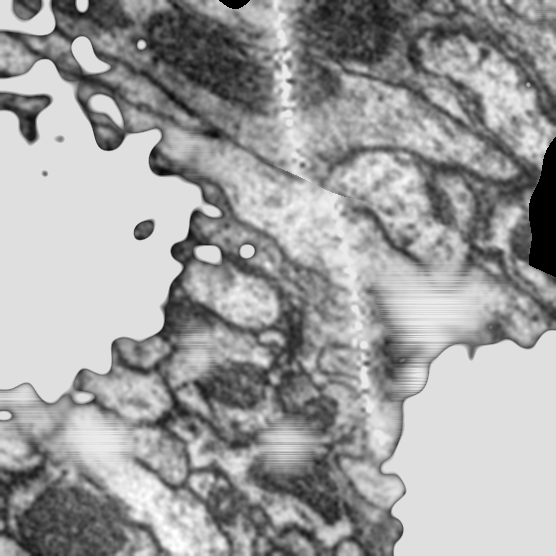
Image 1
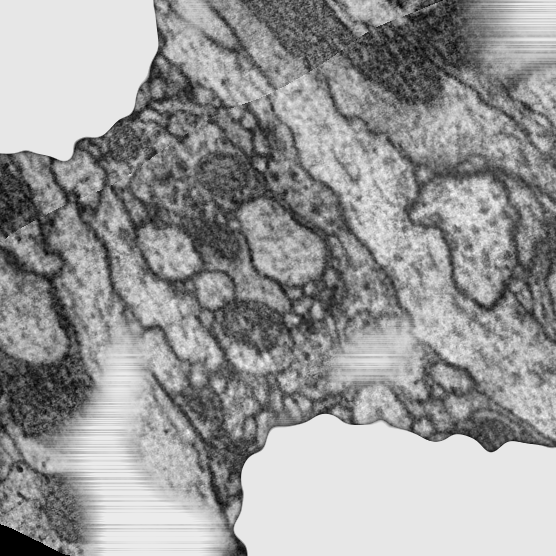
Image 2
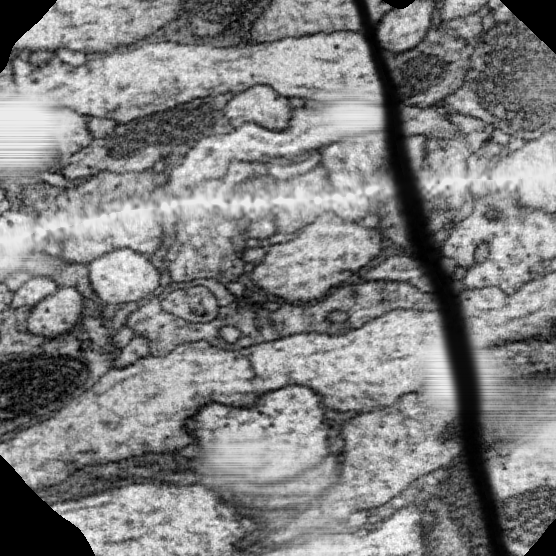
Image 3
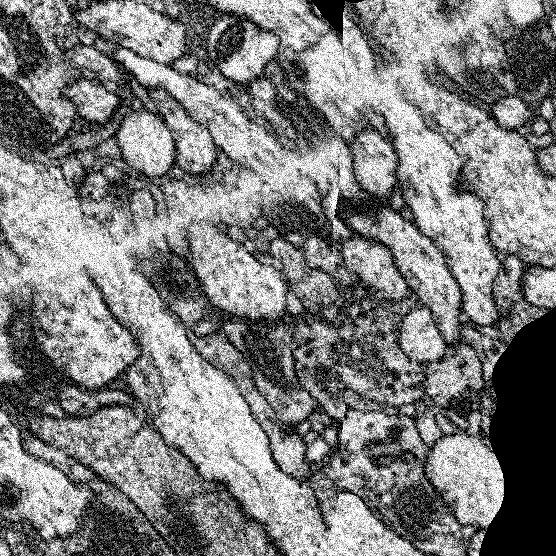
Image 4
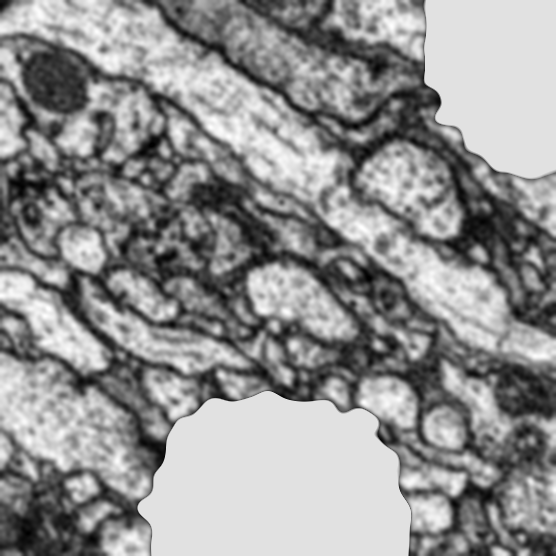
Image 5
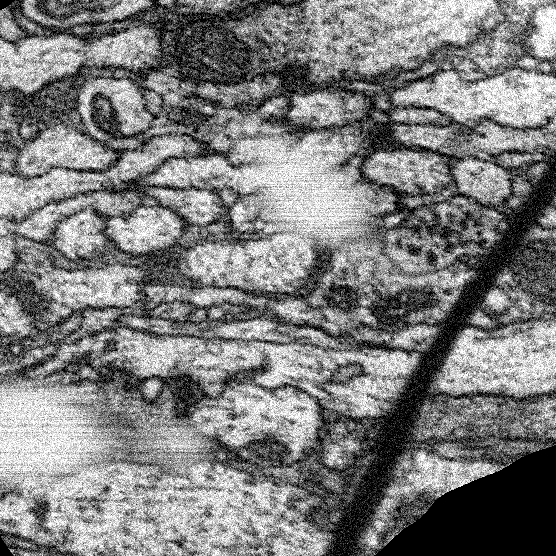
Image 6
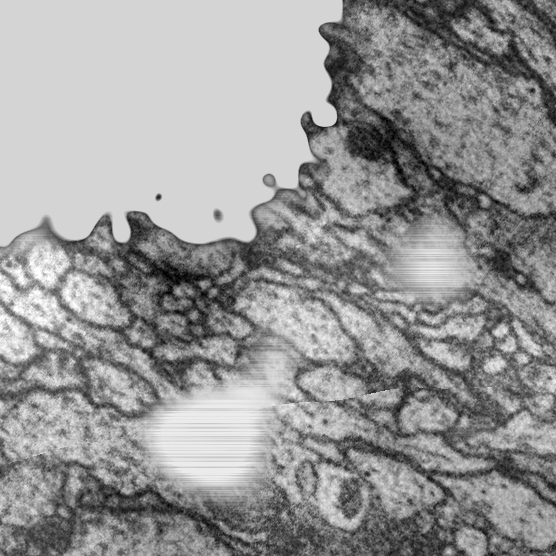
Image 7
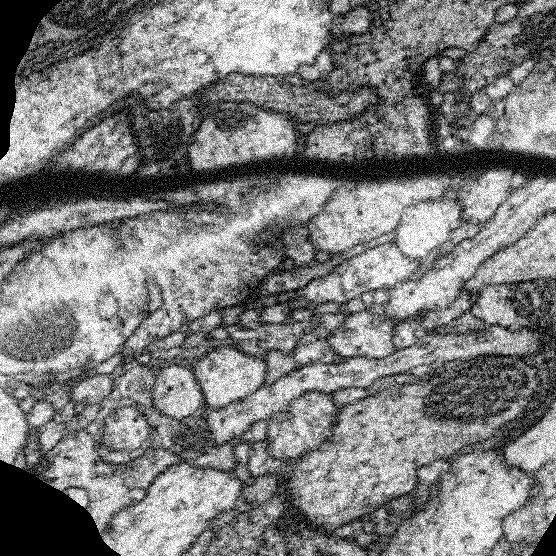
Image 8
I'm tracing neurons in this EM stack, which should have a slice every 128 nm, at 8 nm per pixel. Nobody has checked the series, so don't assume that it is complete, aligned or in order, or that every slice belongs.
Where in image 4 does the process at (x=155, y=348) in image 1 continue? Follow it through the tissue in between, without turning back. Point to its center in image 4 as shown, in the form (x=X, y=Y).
(x=373, y=261)

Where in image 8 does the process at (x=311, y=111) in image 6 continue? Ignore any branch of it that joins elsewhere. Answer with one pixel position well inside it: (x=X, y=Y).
(x=310, y=422)

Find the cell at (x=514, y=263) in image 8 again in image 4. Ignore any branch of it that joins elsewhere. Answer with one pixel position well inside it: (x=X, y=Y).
(x=136, y=27)

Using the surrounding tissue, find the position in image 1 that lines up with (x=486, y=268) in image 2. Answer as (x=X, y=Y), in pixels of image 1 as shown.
(x=431, y=244)

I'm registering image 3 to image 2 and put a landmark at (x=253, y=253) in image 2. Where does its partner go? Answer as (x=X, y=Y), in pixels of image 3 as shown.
(x=332, y=229)

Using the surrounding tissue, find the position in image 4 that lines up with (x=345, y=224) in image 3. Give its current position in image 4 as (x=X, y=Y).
(x=283, y=293)

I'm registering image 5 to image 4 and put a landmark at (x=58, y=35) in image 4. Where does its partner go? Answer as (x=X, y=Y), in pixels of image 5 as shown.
(x=513, y=485)

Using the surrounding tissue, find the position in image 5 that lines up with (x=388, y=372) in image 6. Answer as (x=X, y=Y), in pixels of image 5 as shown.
(x=272, y=156)

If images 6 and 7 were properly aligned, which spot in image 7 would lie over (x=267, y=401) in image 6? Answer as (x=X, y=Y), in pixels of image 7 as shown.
(x=346, y=185)

